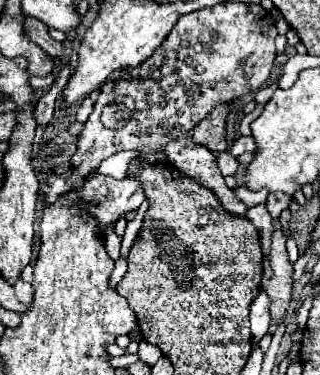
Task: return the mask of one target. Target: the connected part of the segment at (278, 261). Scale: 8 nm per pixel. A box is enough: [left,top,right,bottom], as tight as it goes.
[263,220,293,332]

